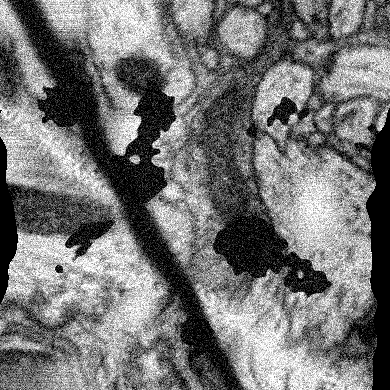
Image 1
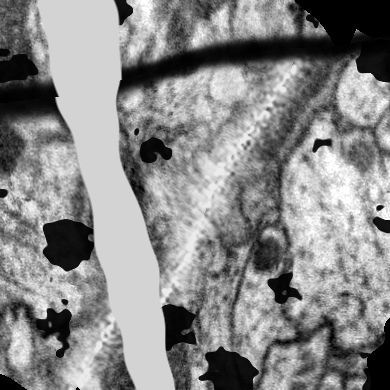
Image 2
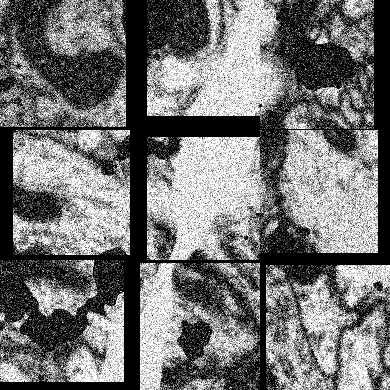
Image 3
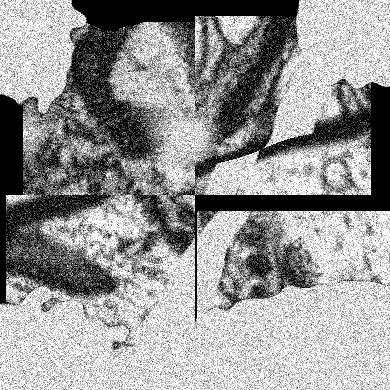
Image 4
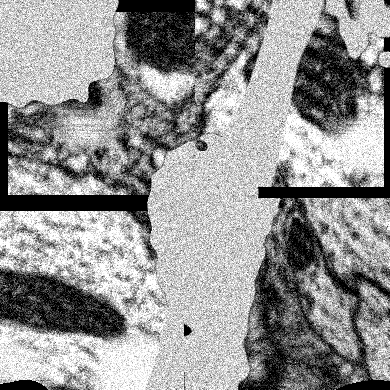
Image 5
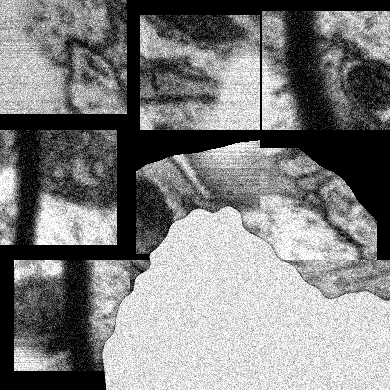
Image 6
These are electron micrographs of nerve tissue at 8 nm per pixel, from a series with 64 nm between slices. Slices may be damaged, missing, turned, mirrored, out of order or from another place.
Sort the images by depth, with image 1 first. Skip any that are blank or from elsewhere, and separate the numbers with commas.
1, 2, 3, 4, 5, 6

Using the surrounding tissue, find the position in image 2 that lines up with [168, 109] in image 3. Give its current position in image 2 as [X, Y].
[208, 114]

